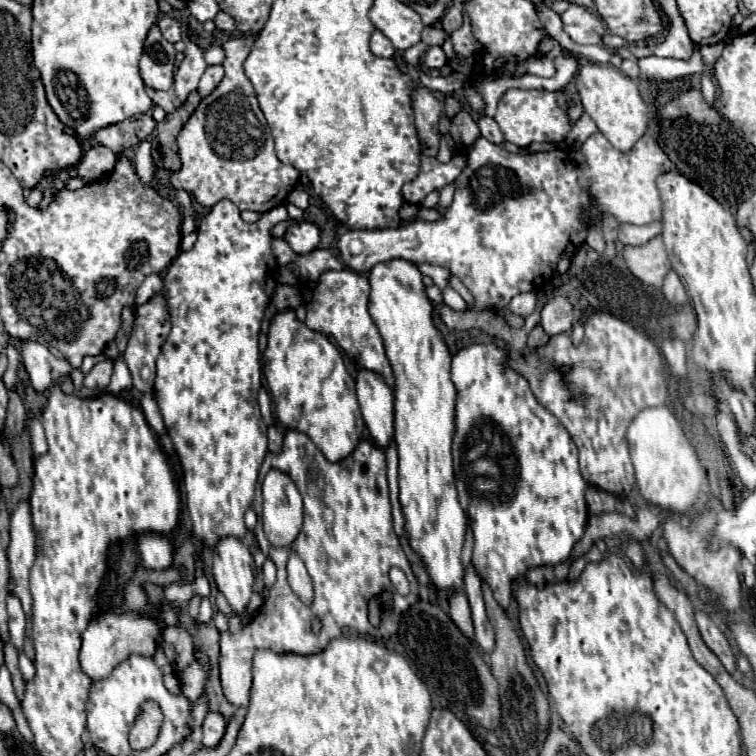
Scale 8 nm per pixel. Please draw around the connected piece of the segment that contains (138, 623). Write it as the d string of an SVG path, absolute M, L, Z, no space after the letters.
M100 614L90 620L90 626L82 632L82 644L78 652L78 664L80 670L92 680L98 682L106 676L110 676L110 670L122 660L126 660L130 654L142 654L142 656L154 656L158 636L162 632L162 622L152 620L144 614Z

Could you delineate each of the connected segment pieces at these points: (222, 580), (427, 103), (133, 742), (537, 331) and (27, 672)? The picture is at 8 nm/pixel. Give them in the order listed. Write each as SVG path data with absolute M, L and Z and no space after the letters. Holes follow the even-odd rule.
M234 536L218 542L212 558L212 574L218 590L236 612L244 612L252 596L254 558L250 550Z
M414 88L414 92L410 94L410 100L414 108L414 120L416 120L422 152L426 152L428 156L436 156L438 142L440 142L438 118L442 114L442 102L428 88Z
M146 702L142 706L142 714L130 730L130 746L134 750L150 748L158 736L158 728L162 724L162 712L156 702Z
M536 326L536 328L534 328L530 334L528 334L528 346L530 346L530 348L544 346L544 344L548 342L548 338L550 338L550 336L548 336L548 334L542 330L542 326ZM530 338L532 338L532 340L530 340ZM534 344L536 344L536 346L534 346Z
M25 654L19 655L19 668L22 672L22 676L26 684L34 678L35 666L32 660L30 660Z

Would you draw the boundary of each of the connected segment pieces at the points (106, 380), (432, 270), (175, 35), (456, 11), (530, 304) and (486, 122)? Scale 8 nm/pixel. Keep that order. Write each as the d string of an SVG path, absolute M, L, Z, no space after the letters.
M102 360L98 362L90 374L84 378L84 384L88 388L106 388L110 384L110 378L112 378L112 370L114 370L114 364L112 360Z
M416 264L416 266L418 266L418 270L420 270L422 274L430 276L438 288L446 288L448 278L450 278L450 272L448 272L446 268L434 266L434 264Z
M162 16L162 18L158 20L158 26L160 26L160 30L162 30L162 34L164 34L164 38L166 38L168 42L176 44L176 42L182 38L182 34L180 34L180 22L178 22L178 20L174 20L174 18L170 18L170 16Z
M452 4L452 6L446 10L446 14L442 16L440 24L442 24L442 28L444 28L448 34L452 34L454 30L458 30L458 28L462 26L462 10L460 10L460 6L458 6L458 4Z
M526 292L526 294L518 294L516 298L512 298L512 302L508 304L510 312L518 314L518 316L528 316L534 312L536 308L536 292Z
M482 116L478 120L478 128L480 128L480 134L488 140L488 142L494 142L496 146L502 146L506 140L498 128L498 124L494 122L494 118L488 118L488 116Z

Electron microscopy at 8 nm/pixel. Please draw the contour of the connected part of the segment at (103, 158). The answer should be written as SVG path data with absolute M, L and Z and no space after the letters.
M94 146L76 164L76 170L78 170L78 176L84 178L86 182L96 182L102 176L106 176L110 170L114 170L114 162L116 162L116 156L108 148Z

